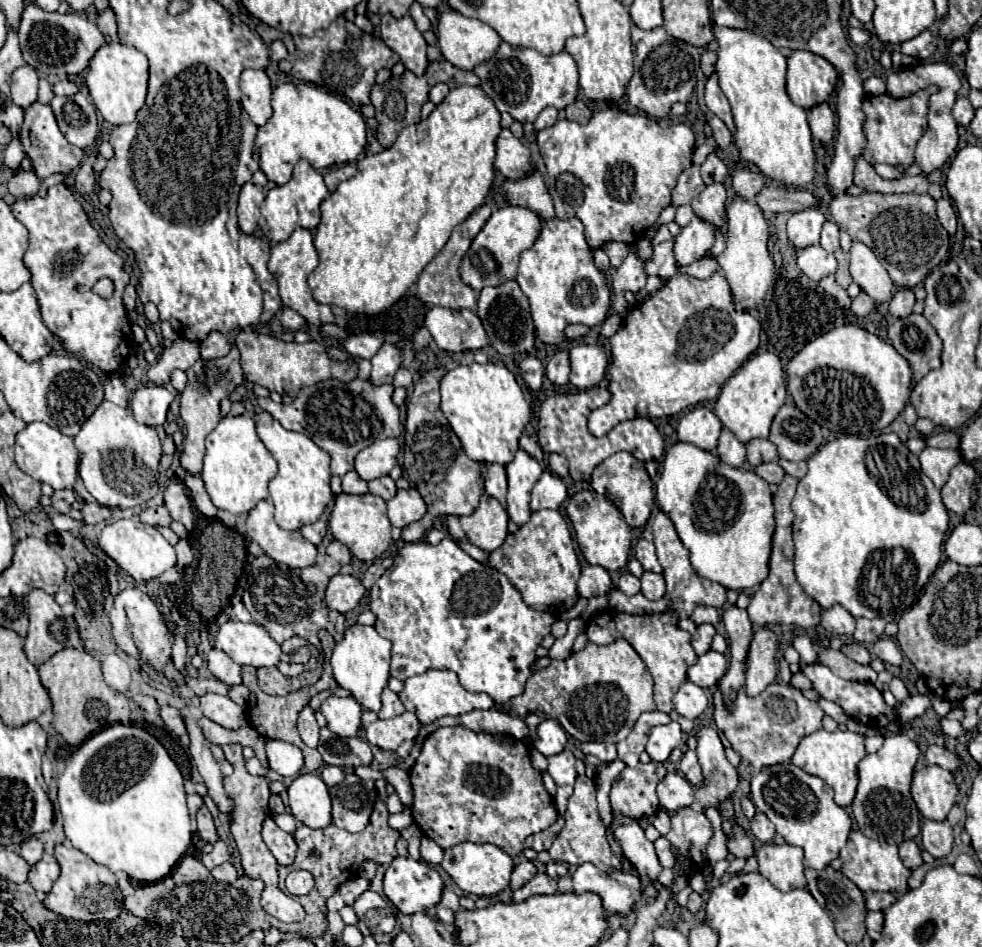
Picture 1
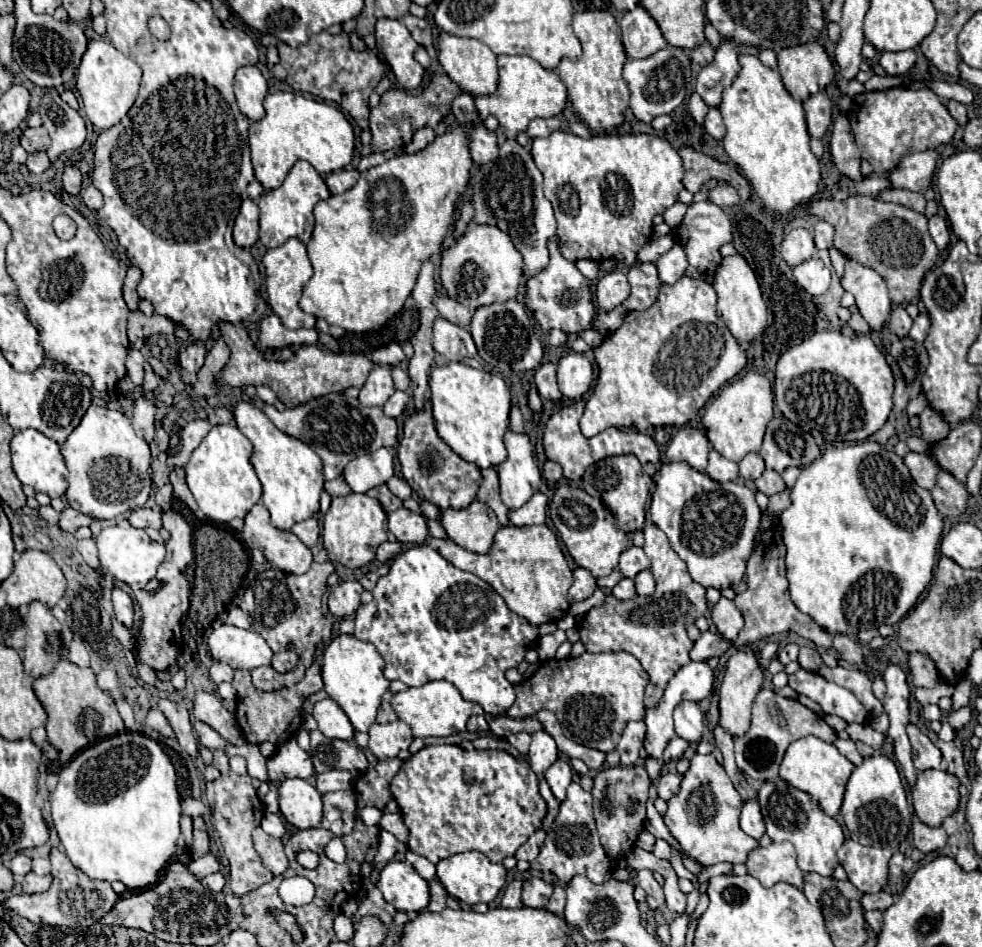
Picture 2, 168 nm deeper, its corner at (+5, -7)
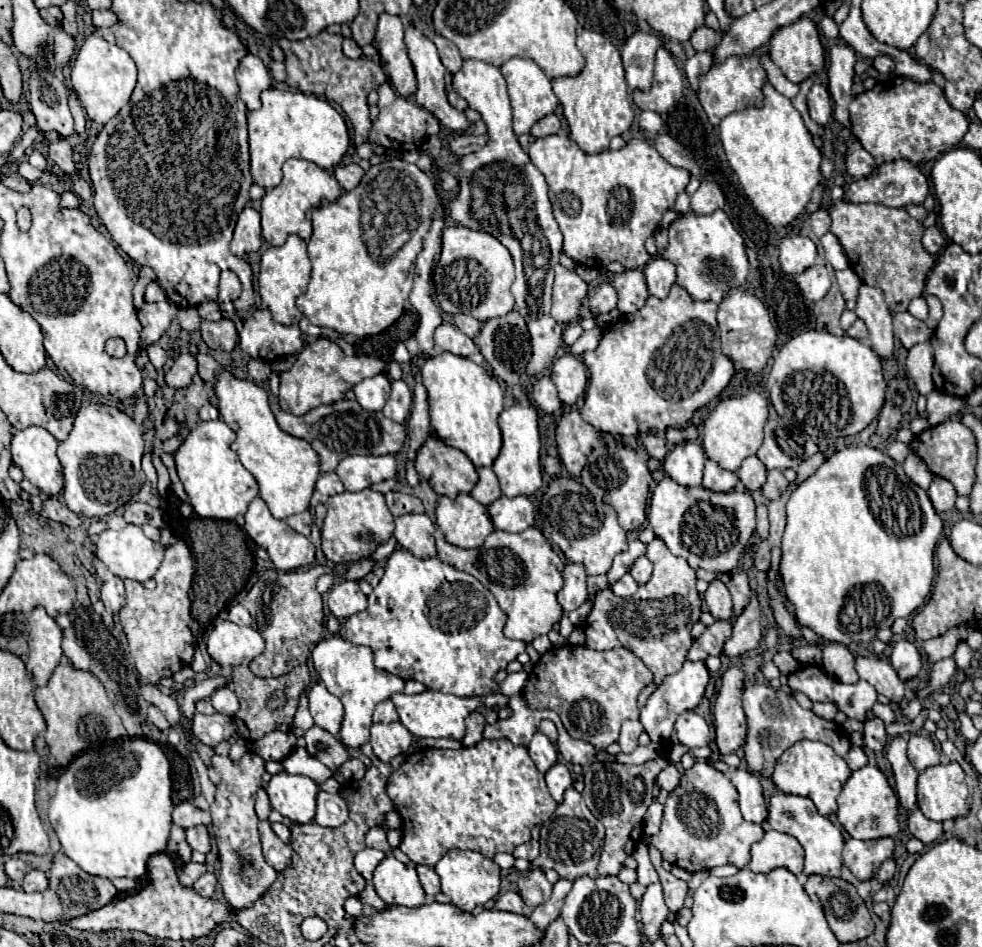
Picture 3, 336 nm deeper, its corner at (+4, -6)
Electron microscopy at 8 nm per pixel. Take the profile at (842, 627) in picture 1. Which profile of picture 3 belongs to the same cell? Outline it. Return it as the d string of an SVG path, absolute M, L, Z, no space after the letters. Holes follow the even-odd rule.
M856 656L856 672L860 680L866 680L876 688L876 692L884 694L886 698L900 702L904 698L904 684L900 682L898 674L894 668L878 658L868 658L868 656Z

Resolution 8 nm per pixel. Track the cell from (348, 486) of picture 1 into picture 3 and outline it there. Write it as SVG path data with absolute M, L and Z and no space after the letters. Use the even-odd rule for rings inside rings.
M330 472L330 474L322 474L322 476L318 478L316 490L318 490L320 494L324 494L324 496L334 496L334 494L342 494L346 488L344 488L344 484L340 482L340 478L338 478L334 472Z

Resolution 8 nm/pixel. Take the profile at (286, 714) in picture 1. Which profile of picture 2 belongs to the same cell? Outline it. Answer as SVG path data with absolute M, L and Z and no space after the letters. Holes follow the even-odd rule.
M321 655L315 659L315 663L305 671L305 677L295 683L293 687L283 687L277 691L259 691L253 687L251 683L251 673L247 669L237 669L235 677L233 677L233 687L237 689L237 711L235 711L235 719L243 731L243 737L247 743L255 743L261 745L263 741L271 741L271 743L283 743L291 737L297 735L297 731L301 729L303 717L301 717L301 705L305 701L305 695L317 693L323 689L323 681L321 681Z

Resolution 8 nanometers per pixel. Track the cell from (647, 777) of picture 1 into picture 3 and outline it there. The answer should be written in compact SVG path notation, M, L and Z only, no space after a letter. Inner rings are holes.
M660 756L658 760L646 762L642 766L636 764L620 764L620 762L592 762L584 770L584 802L590 808L590 812L596 818L602 818L602 824L606 828L606 840L602 848L602 856L598 862L598 874L610 876L618 874L618 870L624 866L624 860L634 852L638 840L642 838L642 820L644 814L652 802L652 784L658 772L668 766L668 760ZM640 786L640 792L638 792ZM624 842L624 850L620 850L620 844Z

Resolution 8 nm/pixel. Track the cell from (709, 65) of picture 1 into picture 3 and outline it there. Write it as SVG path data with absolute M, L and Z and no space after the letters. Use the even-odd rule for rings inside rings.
M700 26L700 28L692 34L692 38L690 38L690 42L692 42L692 46L694 46L696 52L714 50L716 44L718 44L718 40L720 40L718 32L714 32L714 30L706 28L706 26Z

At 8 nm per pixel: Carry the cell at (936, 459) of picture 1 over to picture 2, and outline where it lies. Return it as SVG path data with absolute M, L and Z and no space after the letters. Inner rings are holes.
M907 453L903 457L907 469L911 471L911 477L915 479L915 483L919 487L931 489L935 485L935 477L941 471L941 467L935 463L935 459L931 455L921 455L921 453Z

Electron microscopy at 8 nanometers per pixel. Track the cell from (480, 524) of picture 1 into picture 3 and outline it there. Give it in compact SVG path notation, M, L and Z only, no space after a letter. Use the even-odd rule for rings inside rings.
M460 494L456 500L440 496L436 524L444 538L458 548L482 546L484 538L494 530L488 508L470 494Z

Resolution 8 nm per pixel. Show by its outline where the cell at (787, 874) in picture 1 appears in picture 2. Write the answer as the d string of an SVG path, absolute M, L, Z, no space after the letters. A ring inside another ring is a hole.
M771 843L767 847L755 847L747 857L747 873L759 879L765 887L779 881L803 889L803 871L797 867L797 855L791 843Z

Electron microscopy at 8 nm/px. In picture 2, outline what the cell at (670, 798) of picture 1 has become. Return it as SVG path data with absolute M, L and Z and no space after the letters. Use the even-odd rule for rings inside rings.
M665 771L659 779L659 787L657 787L657 793L661 799L669 801L673 795L679 793L679 783L681 783L681 775L679 773L673 773L673 771Z

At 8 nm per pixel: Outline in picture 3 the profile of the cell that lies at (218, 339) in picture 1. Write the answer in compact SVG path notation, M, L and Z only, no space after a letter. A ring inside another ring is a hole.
M182 352L174 360L172 368L164 374L164 382L168 386L172 386L172 388L184 388L184 386L188 386L192 382L192 378L194 378L196 372L198 372L196 356L190 354L190 352Z

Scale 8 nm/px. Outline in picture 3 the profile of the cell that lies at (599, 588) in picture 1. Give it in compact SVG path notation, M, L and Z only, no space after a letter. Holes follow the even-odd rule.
M566 564L564 568L564 588L558 592L558 602L566 612L576 610L586 598L586 570L584 564Z

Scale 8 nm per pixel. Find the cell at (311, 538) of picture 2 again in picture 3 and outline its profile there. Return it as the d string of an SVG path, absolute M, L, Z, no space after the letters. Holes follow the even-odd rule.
M306 510L306 512L300 512L300 514L294 514L286 520L288 526L292 526L296 532L304 534L304 536L310 536L310 528L312 528L312 514Z

